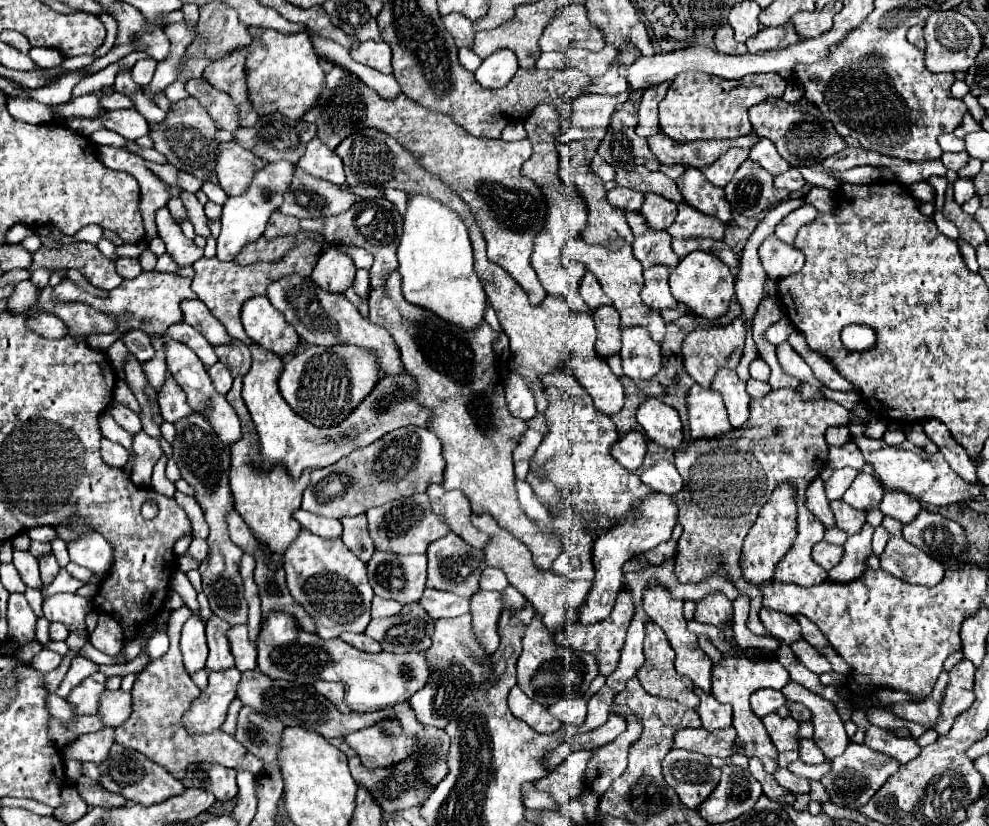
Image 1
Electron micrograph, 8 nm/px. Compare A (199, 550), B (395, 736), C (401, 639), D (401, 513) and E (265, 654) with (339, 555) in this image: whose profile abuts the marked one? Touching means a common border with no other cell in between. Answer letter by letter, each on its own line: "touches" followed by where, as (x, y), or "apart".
A: apart
B: apart
C: touches (367, 625)
D: apart
E: touches (325, 639)

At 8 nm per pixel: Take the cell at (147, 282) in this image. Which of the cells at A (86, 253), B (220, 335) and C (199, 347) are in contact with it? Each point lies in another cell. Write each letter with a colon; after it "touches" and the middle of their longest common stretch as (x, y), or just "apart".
A: touches (114, 287)
B: touches (180, 308)
C: touches (172, 324)

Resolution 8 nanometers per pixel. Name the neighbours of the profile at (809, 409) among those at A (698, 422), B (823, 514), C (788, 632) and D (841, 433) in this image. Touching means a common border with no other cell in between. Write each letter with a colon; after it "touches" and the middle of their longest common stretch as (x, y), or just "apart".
A: touches (711, 437)
B: touches (808, 508)
C: touches (761, 621)
D: touches (831, 428)

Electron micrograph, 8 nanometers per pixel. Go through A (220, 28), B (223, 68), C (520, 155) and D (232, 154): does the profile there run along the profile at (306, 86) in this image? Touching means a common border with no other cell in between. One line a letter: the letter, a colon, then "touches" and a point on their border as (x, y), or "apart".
A: touches (250, 35)
B: touches (248, 84)
C: touches (322, 92)
D: apart

